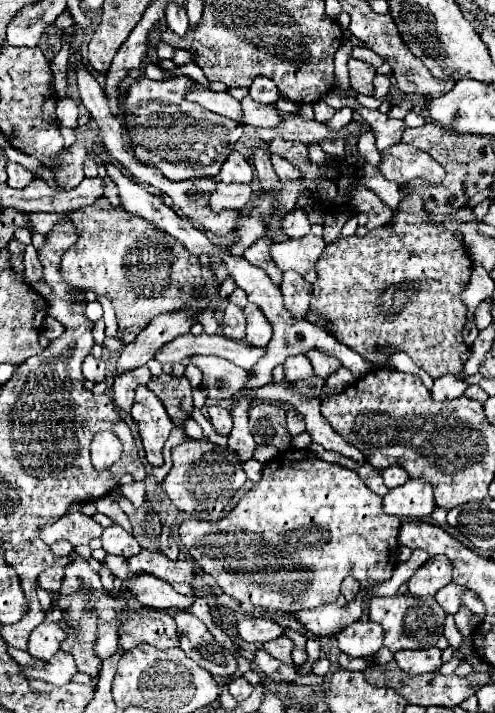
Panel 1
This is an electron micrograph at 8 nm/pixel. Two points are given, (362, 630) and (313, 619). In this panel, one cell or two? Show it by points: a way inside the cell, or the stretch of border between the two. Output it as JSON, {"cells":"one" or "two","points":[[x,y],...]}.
{"cells":"two","points":[[333,639],[344,628],[364,618]]}

